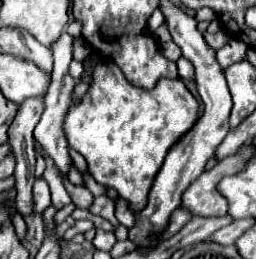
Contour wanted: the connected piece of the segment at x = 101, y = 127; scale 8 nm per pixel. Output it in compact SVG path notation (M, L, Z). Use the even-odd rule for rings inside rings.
M101 61L93 71L89 91L83 95L79 105L73 105L69 109L63 125L69 145L87 159L91 177L103 187L115 189L117 195L129 203L129 209L133 213L139 213L145 207L151 183L161 169L169 149L185 135L185 131L197 123L199 117L199 103L183 85L183 81L161 79L155 87L157 89L151 91L133 87L113 61Z

